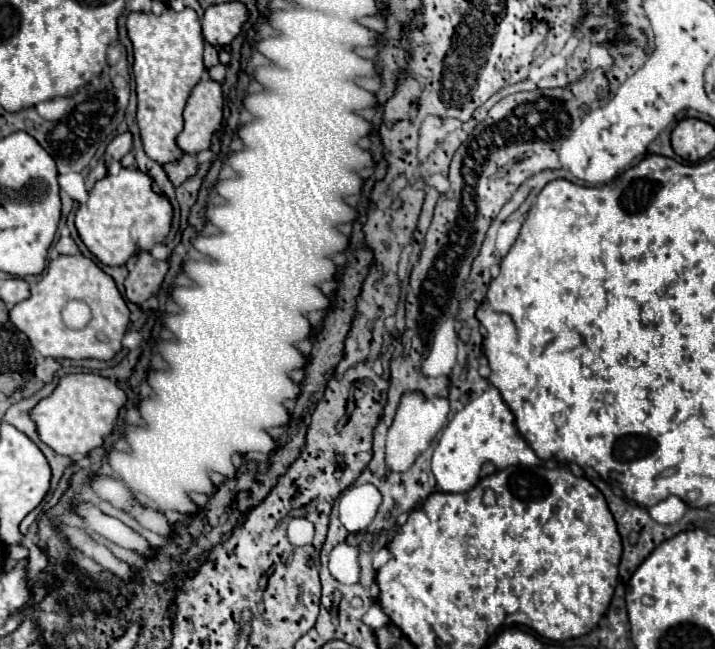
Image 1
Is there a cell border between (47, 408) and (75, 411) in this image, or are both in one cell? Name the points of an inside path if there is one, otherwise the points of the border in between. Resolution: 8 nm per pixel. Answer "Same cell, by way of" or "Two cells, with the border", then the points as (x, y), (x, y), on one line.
Same cell, by way of (69, 405)

